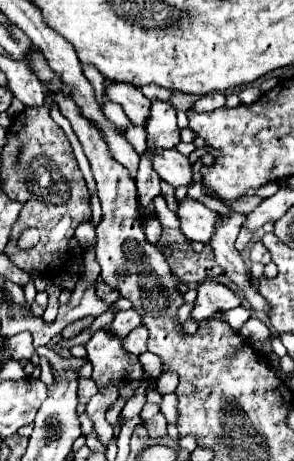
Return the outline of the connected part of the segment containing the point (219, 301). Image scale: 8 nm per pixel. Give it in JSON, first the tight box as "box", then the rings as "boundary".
{"box":[191,282,241,320],"boundary":[[[203,282],[197,288],[195,308],[191,312],[193,320],[205,320],[215,312],[227,312],[241,304],[239,296],[225,284],[219,282]]]}

